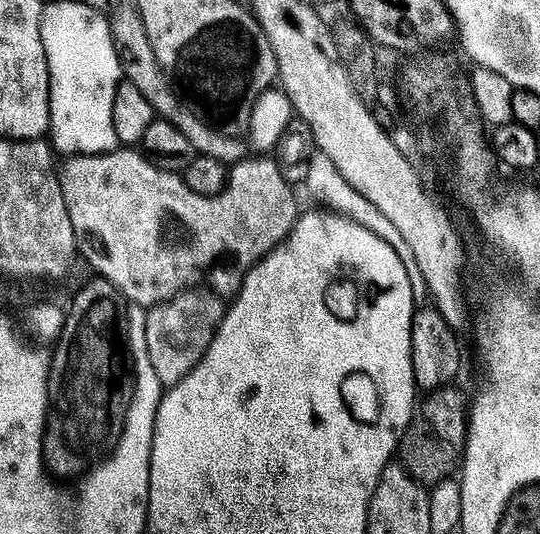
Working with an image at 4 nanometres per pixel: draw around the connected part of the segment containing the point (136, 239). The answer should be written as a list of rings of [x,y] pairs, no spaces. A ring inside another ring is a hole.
[[[117,149],[101,155],[73,155],[65,158],[59,168],[60,184],[70,213],[70,225],[74,225],[77,252],[96,270],[93,272],[99,278],[111,281],[129,304],[137,303],[141,309],[155,307],[158,303],[165,303],[168,299],[174,298],[179,291],[185,290],[186,285],[203,285],[209,292],[220,297],[224,297],[227,291],[235,292],[242,282],[241,269],[247,269],[264,255],[269,255],[290,234],[296,223],[298,210],[296,211],[296,195],[292,192],[295,190],[293,184],[288,183],[286,177],[282,177],[275,158],[256,157],[260,159],[255,159],[255,157],[249,157],[240,163],[231,164],[228,172],[228,185],[224,192],[214,197],[202,197],[198,193],[194,193],[194,189],[187,187],[177,172],[167,171],[165,167],[156,166],[147,154],[137,151],[136,149]]]

